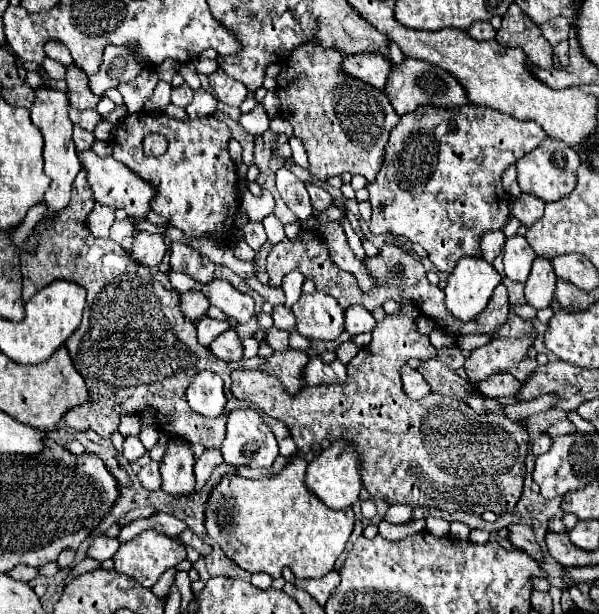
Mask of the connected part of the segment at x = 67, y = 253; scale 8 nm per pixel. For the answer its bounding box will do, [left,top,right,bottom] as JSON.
[21,170,309,449]

